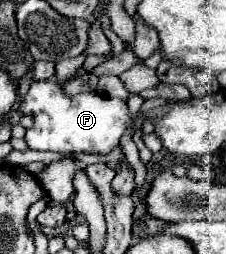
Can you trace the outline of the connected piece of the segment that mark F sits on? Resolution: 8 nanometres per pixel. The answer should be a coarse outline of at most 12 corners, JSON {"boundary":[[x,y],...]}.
{"boundary":[[31,82],[31,150],[109,154],[131,122],[127,102],[65,96]]}

